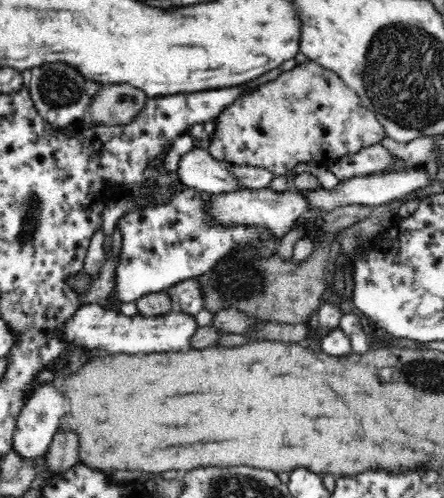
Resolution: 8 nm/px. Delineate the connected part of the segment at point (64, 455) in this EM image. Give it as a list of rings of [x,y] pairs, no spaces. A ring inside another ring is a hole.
[[[55,434],[50,443],[46,467],[52,475],[62,474],[79,463],[78,438],[74,434]]]

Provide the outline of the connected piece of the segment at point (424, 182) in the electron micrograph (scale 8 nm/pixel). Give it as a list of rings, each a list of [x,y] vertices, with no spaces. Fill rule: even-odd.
[[[410,169],[401,173],[374,173],[373,175],[356,176],[350,180],[337,185],[334,190],[325,190],[319,186],[317,189],[309,190],[307,198],[309,198],[309,206],[311,208],[320,208],[324,213],[338,208],[338,206],[346,206],[346,204],[358,204],[364,206],[384,205],[390,201],[394,201],[404,197],[413,190],[428,186],[428,172],[426,169]]]

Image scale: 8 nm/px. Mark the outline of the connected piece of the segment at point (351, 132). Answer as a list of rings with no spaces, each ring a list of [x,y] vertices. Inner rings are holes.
[[[314,61],[298,64],[275,80],[261,84],[241,97],[215,118],[216,130],[205,147],[216,160],[265,168],[275,175],[285,175],[300,162],[314,161],[328,167],[340,157],[356,154],[361,148],[372,146],[386,136],[381,122],[378,122],[372,110],[362,105],[358,93],[346,86],[334,71]]]

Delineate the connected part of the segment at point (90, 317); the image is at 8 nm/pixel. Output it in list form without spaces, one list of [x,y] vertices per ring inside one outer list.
[[[90,303],[79,307],[74,316],[67,319],[58,332],[63,340],[84,346],[88,350],[106,350],[111,354],[144,355],[189,351],[192,336],[198,327],[194,315],[180,310],[171,310],[169,313],[160,316],[144,317],[136,314],[131,317],[121,312],[117,313],[114,309]]]

